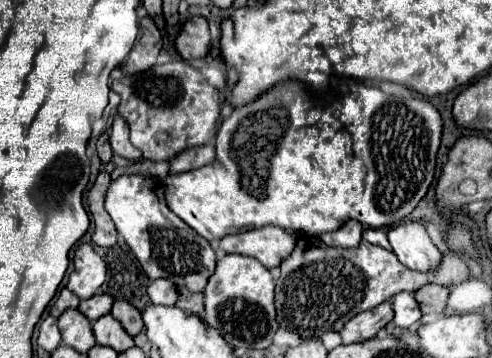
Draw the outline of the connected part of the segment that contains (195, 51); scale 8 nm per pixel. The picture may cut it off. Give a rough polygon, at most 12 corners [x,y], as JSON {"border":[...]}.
{"border":[[204,16],[188,18],[176,50],[184,60],[204,58],[210,30]]}

